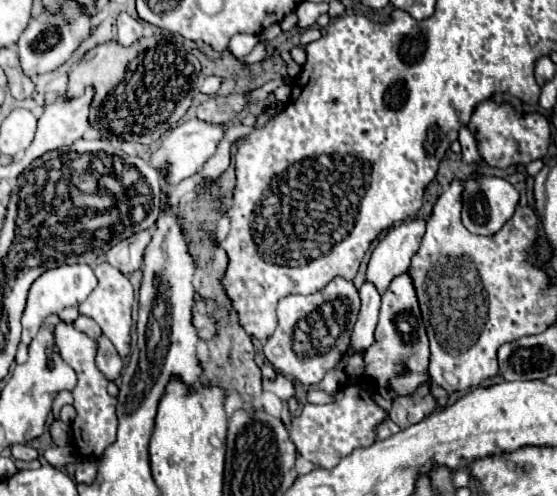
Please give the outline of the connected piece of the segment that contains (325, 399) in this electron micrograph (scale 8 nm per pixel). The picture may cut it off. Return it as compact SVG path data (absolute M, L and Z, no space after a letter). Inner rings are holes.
M312 390L306 395L308 403L311 404L327 404L334 401L332 393L327 393L321 390Z

